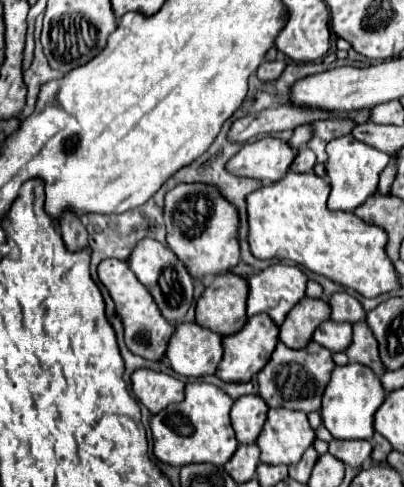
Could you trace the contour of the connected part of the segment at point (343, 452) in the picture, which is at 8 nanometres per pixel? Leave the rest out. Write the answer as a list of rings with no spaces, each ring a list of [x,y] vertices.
[[[333,439],[329,443],[329,453],[351,467],[361,467],[371,457],[371,451],[373,451],[373,443],[367,439],[357,439],[357,441]]]

